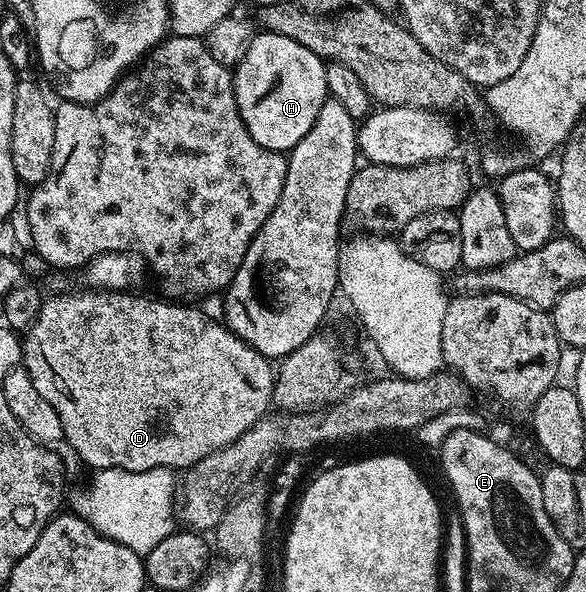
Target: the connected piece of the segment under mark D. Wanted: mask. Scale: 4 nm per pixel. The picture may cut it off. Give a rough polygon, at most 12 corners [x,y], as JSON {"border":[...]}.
{"border":[[132,291],[44,301],[23,366],[90,469],[187,470],[270,357]]}

